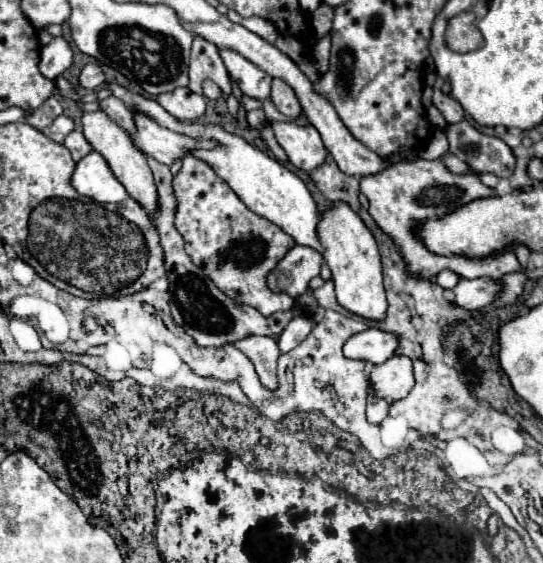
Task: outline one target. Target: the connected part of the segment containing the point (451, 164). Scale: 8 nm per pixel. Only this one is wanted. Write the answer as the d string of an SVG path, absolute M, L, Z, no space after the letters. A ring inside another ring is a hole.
M445 154L443 156L443 164L451 170L451 172L455 172L455 174L467 174L467 172L471 172L471 168L463 162L463 160L459 160L455 154Z

